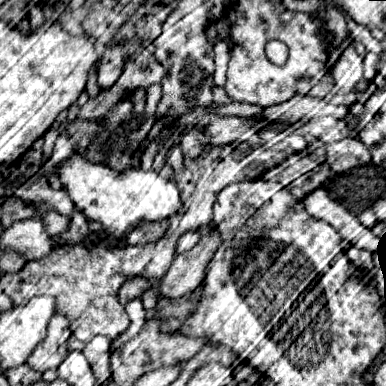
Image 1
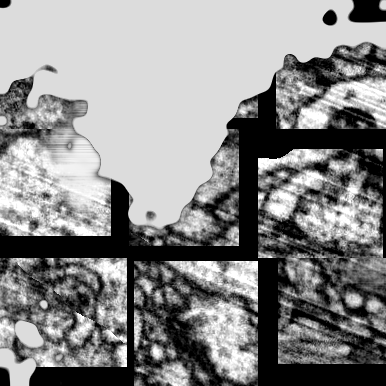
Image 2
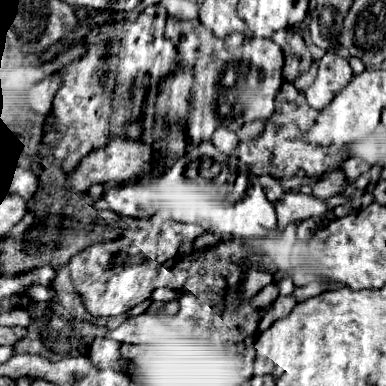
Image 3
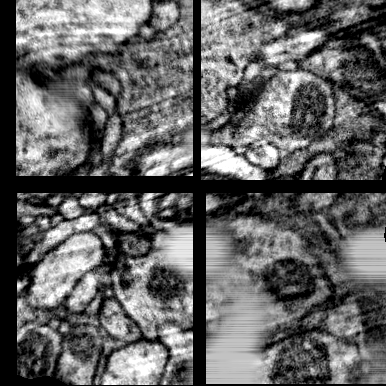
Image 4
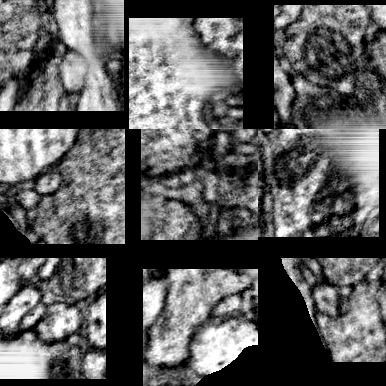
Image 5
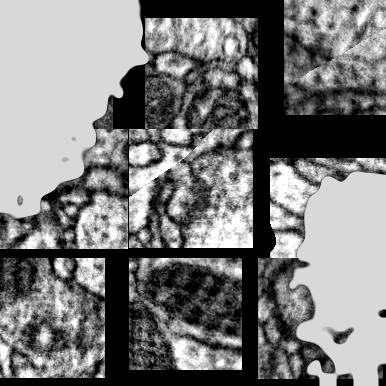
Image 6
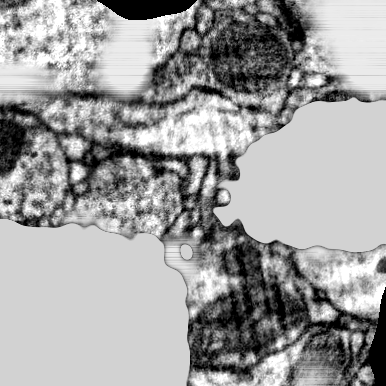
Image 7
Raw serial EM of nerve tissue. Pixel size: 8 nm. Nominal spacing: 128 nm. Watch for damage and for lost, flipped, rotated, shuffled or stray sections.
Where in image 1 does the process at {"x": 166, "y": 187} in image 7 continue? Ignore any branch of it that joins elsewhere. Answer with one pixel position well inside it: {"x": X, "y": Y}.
{"x": 14, "y": 336}

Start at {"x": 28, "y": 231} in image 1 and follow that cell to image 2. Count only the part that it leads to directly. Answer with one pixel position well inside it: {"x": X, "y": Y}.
{"x": 174, "y": 379}

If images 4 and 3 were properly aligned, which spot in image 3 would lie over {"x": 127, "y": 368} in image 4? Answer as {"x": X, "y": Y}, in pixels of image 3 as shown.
{"x": 286, "y": 2}

